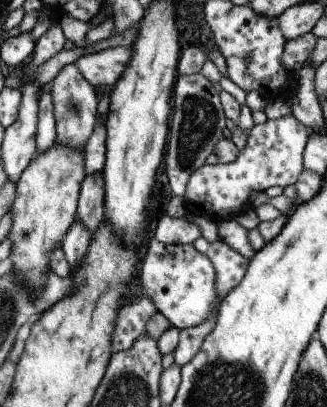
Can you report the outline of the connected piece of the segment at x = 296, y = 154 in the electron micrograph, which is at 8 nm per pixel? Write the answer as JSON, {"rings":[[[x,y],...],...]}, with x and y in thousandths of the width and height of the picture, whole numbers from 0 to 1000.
{"rings":[[[890,278],[838,295],[774,305],[758,322],[746,361],[716,396],[691,403],[621,403],[575,440],[560,494],[657,528],[661,543],[697,538],[716,526],[743,526],[774,514],[768,474],[807,472],[817,459],[872,459],[902,450],[930,413],[924,376],[939,322]]]}

